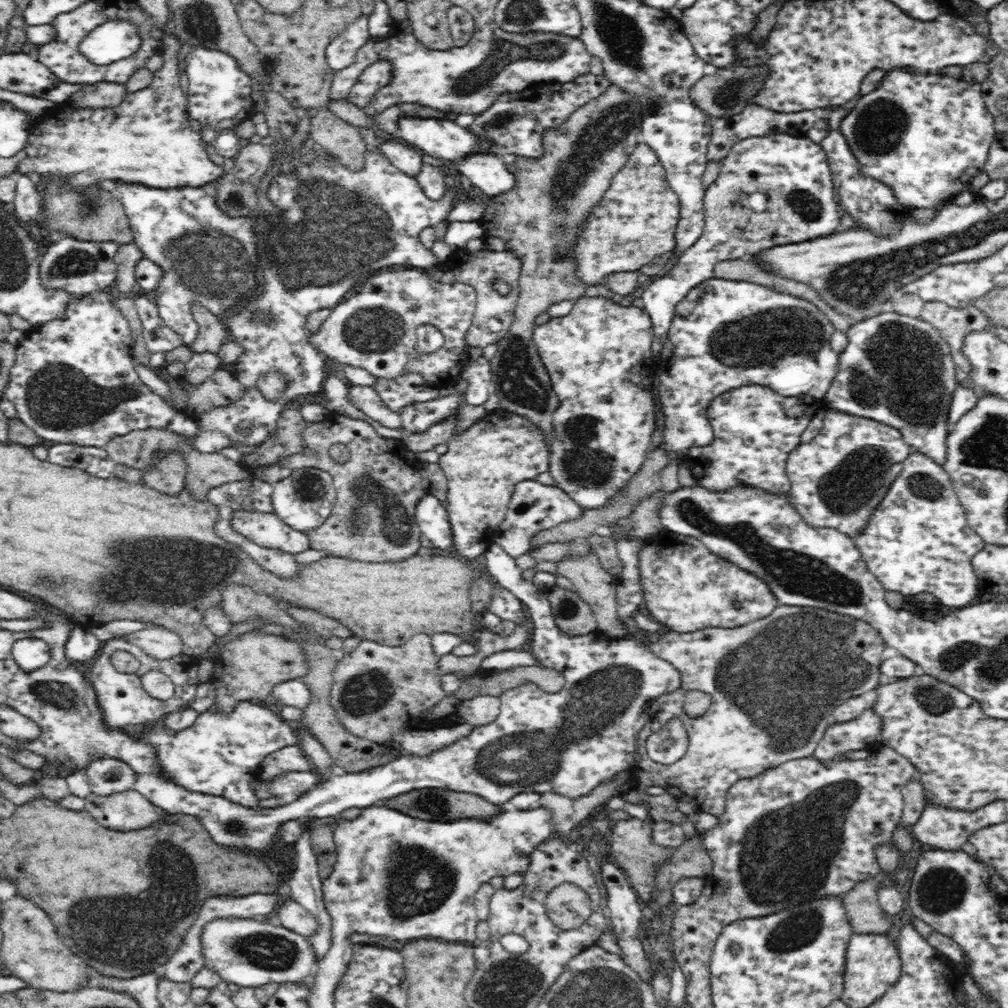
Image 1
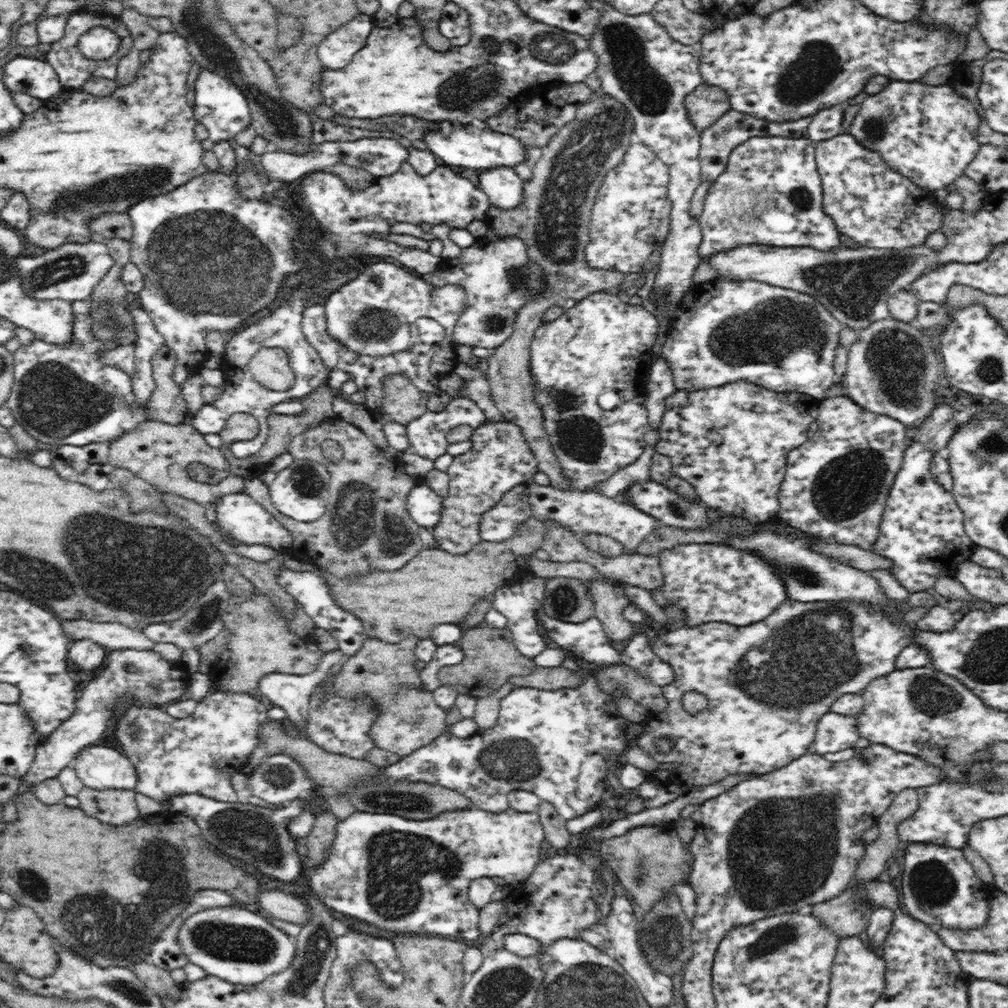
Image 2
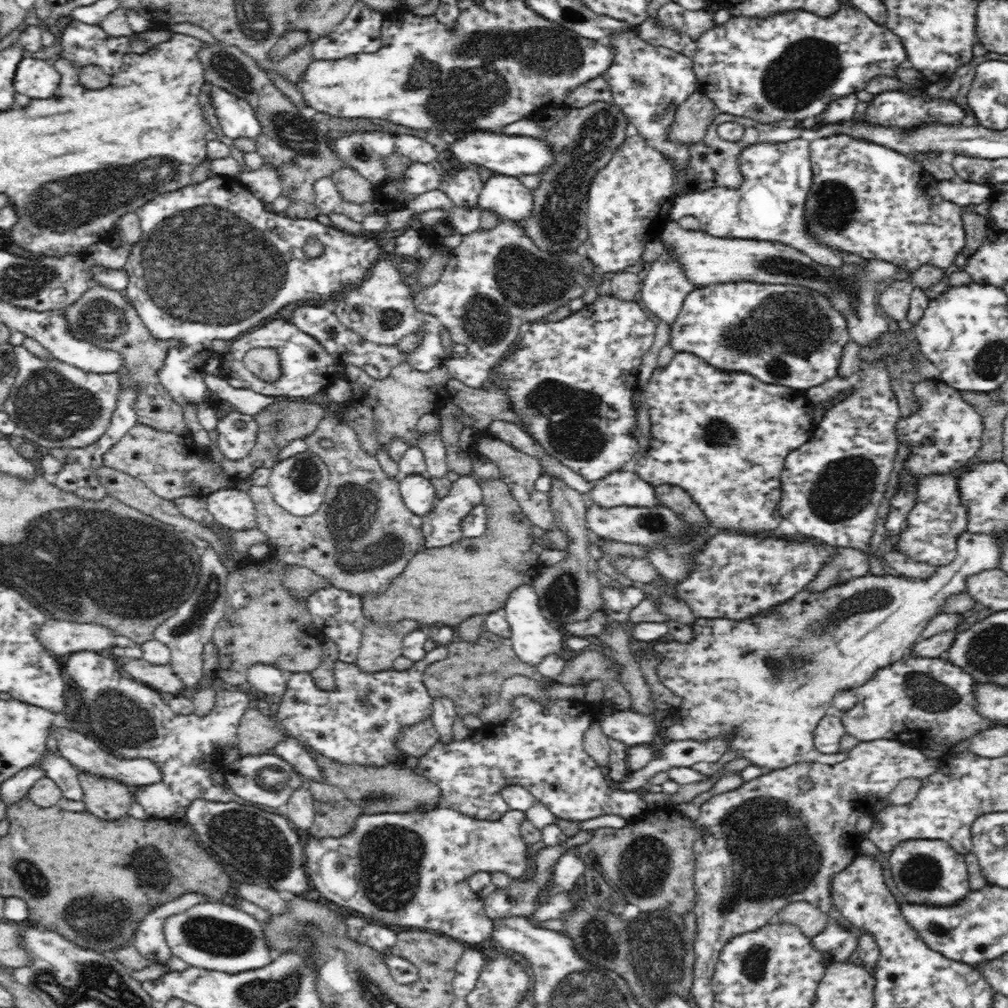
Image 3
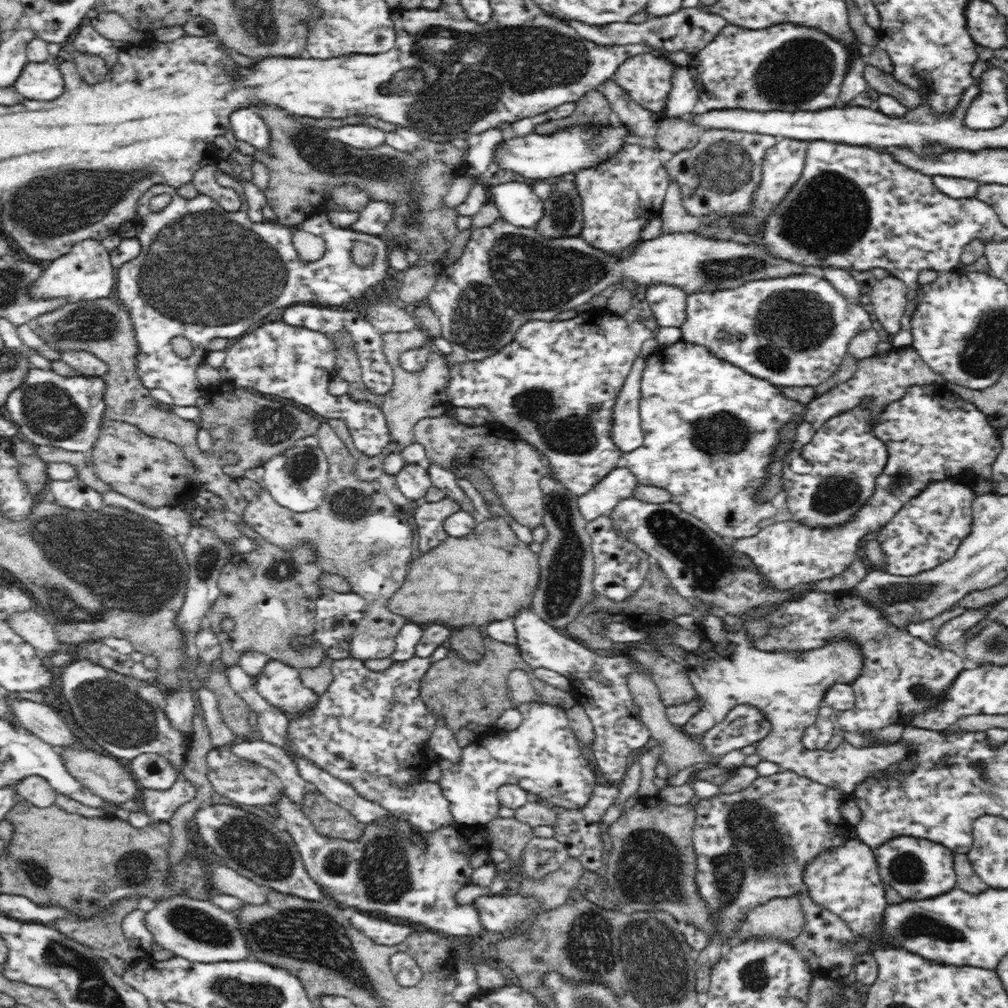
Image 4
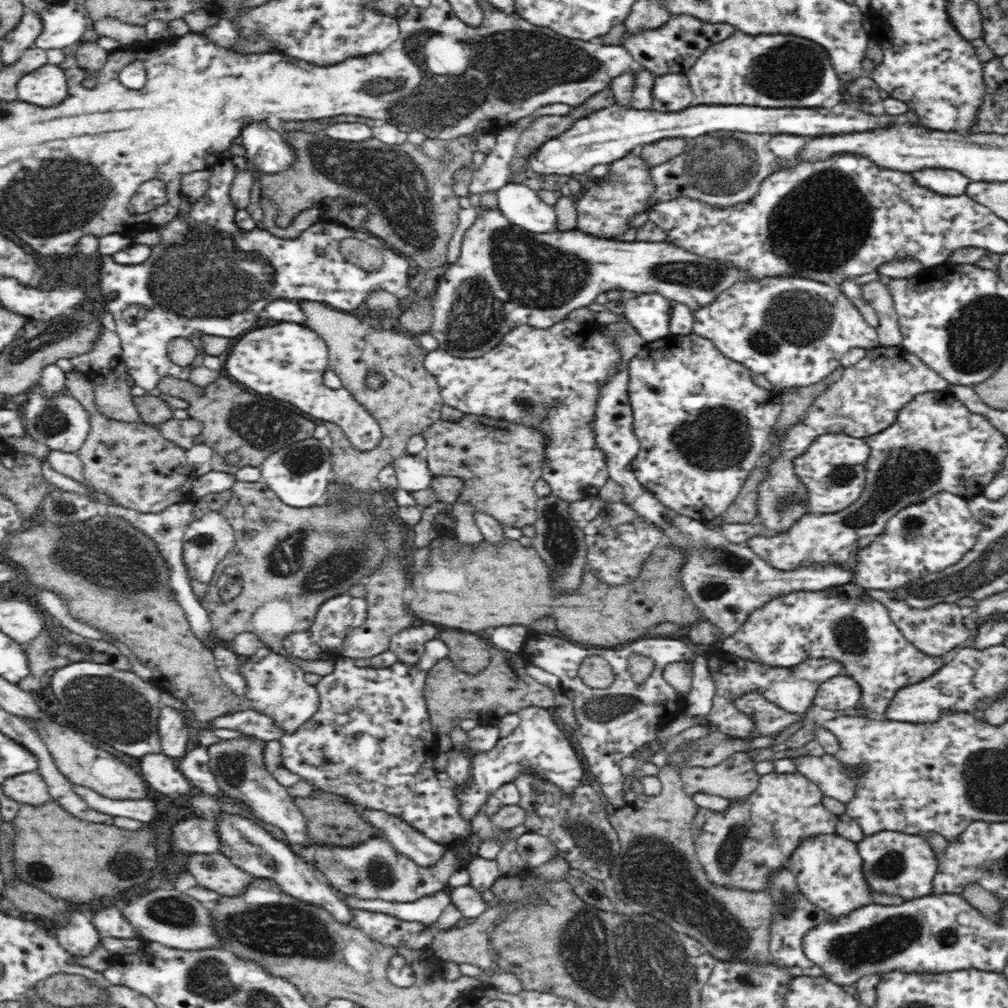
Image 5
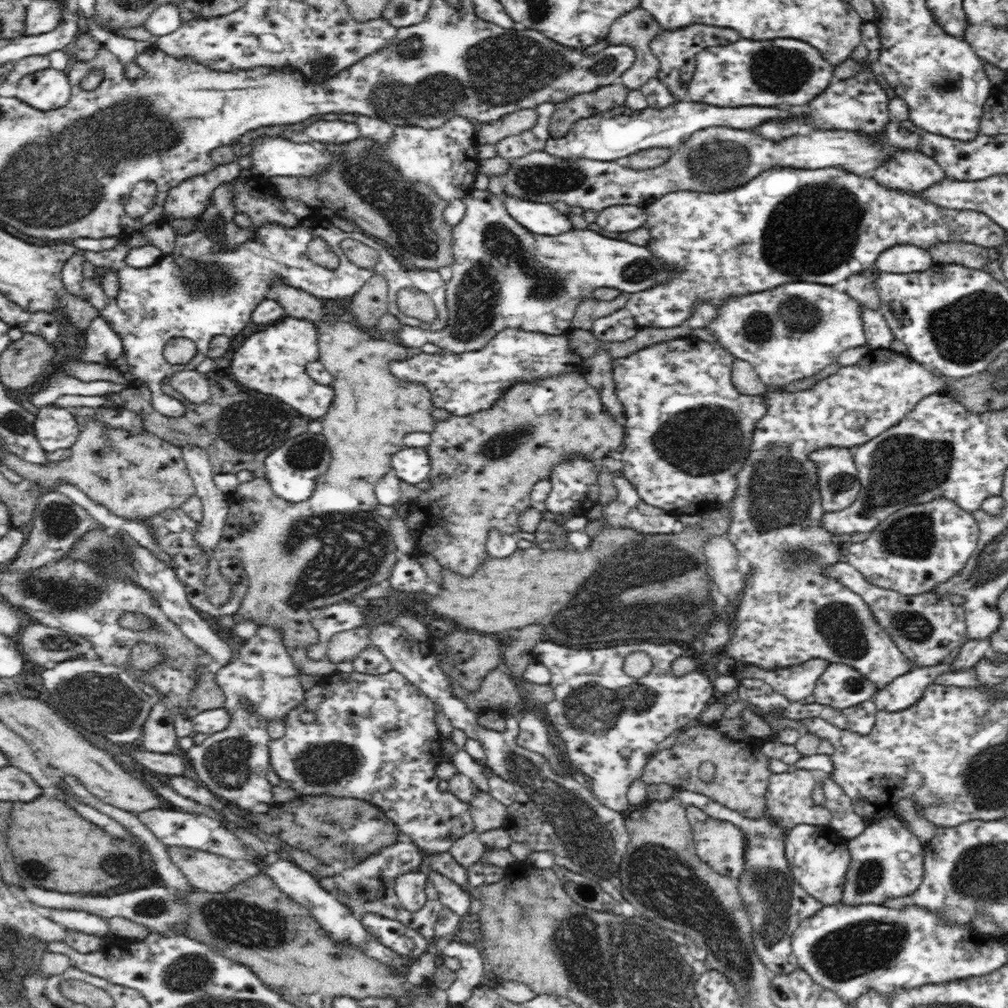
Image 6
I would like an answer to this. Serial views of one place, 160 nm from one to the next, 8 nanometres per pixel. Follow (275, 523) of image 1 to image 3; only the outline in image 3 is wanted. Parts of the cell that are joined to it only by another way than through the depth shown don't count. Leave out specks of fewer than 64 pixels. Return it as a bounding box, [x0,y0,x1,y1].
[205,489,256,530]

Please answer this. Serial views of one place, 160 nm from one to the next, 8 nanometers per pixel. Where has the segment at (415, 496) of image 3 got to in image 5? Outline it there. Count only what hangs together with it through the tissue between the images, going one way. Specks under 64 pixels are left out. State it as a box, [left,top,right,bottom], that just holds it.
[391,455,433,492]

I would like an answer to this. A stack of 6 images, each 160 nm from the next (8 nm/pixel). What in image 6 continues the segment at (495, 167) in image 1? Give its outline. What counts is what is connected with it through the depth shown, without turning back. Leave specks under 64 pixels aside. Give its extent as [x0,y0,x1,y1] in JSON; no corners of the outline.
[505,196,573,236]

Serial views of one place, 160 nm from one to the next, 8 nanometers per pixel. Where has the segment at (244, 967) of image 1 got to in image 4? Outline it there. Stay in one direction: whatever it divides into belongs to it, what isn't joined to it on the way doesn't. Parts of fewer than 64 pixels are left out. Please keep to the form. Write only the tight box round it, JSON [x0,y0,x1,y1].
[145,895,250,962]

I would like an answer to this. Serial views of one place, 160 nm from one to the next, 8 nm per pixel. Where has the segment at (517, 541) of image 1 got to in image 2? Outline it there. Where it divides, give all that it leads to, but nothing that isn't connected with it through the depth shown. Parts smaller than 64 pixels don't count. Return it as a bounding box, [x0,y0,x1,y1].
[478,482,662,553]

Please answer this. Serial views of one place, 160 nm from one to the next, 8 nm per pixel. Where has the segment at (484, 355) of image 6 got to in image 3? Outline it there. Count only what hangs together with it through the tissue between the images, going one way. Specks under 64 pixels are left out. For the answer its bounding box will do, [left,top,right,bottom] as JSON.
[476,295,656,481]

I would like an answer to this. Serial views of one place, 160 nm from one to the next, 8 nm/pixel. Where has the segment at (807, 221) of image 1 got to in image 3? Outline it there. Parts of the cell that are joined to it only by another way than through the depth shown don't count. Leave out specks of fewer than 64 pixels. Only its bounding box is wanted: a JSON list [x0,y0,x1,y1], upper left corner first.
[669,136,844,269]

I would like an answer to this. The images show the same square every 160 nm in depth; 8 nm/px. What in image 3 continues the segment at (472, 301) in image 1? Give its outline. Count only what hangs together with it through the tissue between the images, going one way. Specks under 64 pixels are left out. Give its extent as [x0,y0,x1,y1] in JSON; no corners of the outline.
[332,258,448,373]

